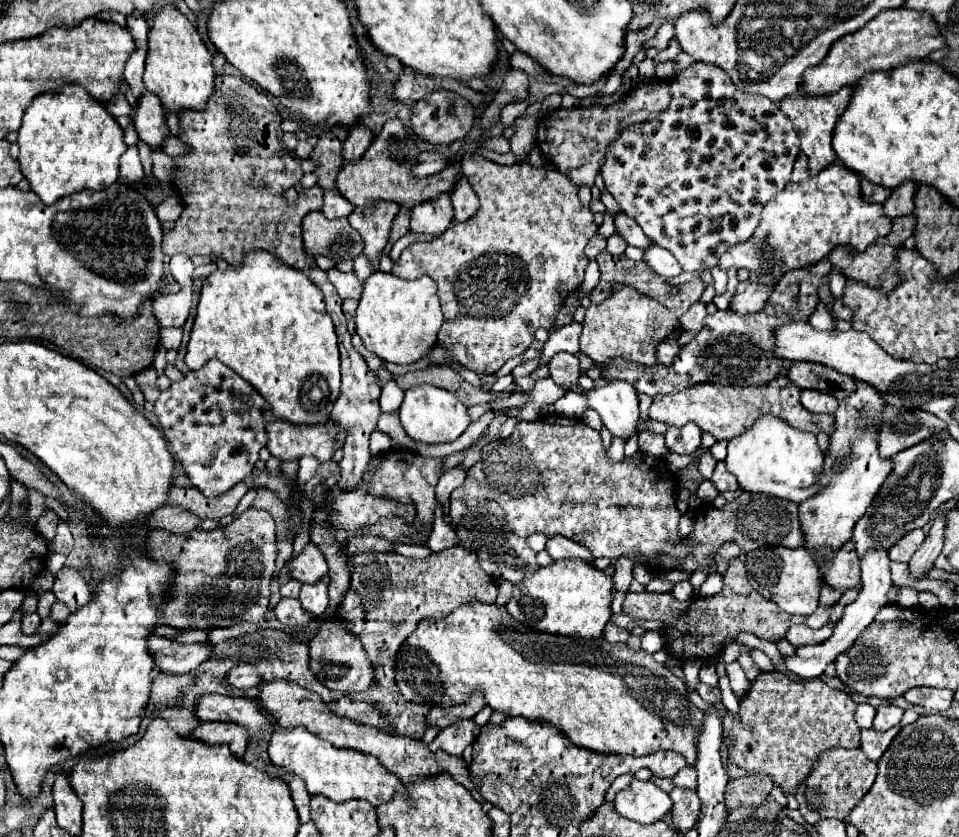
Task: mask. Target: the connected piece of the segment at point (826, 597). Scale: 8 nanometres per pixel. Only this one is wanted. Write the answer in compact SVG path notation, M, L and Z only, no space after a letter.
M825 583L823 589L821 589L821 605L833 605L833 603L839 601L841 595L843 595L841 589L835 589L835 587L831 587L831 585Z

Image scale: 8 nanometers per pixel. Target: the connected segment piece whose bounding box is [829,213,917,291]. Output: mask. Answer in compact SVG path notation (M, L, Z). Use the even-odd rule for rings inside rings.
M909 213L905 217L895 217L891 233L887 237L879 237L877 241L873 241L865 251L857 251L855 253L853 249L847 249L845 245L839 245L839 247L835 247L829 253L829 259L831 259L833 267L837 267L845 277L851 277L855 281L863 281L863 283L873 285L873 287L883 287L883 291L891 291L891 287L895 287L895 283L897 283L897 275L895 275L895 251L913 233L915 221L917 221L915 213Z

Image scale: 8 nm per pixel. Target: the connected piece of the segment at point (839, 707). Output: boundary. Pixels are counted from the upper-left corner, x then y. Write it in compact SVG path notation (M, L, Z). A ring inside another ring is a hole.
M779 671L763 673L751 685L749 693L743 699L739 699L739 711L735 715L731 711L725 713L723 741L727 745L729 761L741 769L747 769L749 773L755 773L755 771L767 773L775 783L783 787L785 793L793 793L797 783L807 777L811 763L827 747L859 747L861 729L853 719L855 709L857 709L857 703L851 699L849 693L831 689L819 677L793 681Z

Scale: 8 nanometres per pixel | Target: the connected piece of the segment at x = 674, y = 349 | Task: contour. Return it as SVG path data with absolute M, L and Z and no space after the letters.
M665 339L659 347L657 347L657 357L659 357L659 363L663 365L669 365L675 355L681 351L681 345L677 339Z

